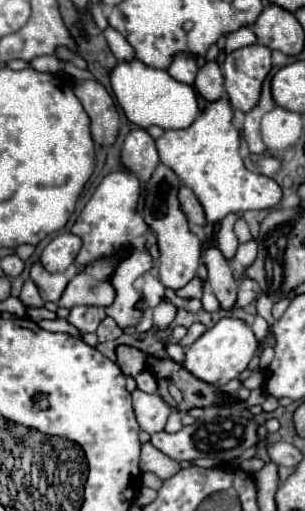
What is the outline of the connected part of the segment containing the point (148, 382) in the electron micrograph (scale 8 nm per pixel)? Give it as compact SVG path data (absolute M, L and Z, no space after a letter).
M142 371L136 377L136 383L138 383L140 391L144 391L144 393L156 393L156 381L154 381L154 377L152 377L150 371Z

